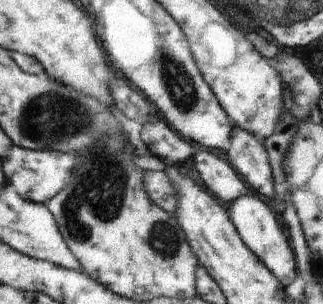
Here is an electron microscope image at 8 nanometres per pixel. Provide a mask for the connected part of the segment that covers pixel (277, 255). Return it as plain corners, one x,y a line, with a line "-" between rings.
252,192
232,202
229,216
231,216
231,222
235,224
235,228
238,228
239,236
245,246
263,261
263,264
278,277
284,287
291,284
297,278
297,272
295,272
296,258
293,258
294,252
291,252
289,242
287,242
281,226
277,224
277,216
273,214
273,210
269,210
269,206
263,204
259,198
255,198

